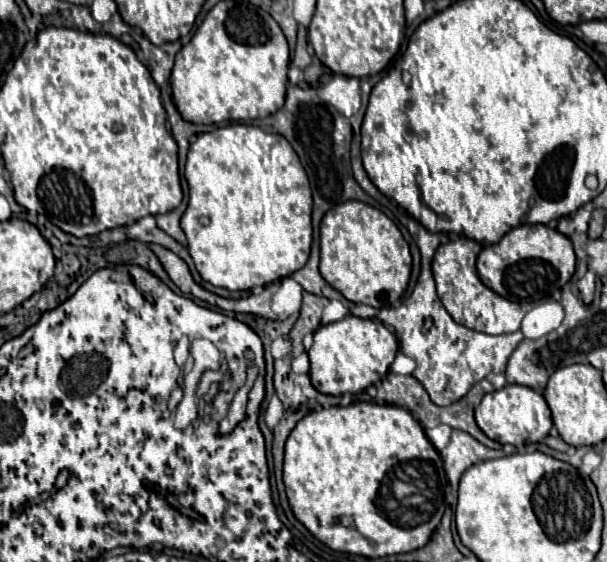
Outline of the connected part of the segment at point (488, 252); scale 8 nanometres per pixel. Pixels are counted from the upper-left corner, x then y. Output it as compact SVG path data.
M525 223L511 229L499 243L483 247L477 257L477 273L481 281L501 297L515 303L537 303L535 297L547 297L573 277L575 253L571 241L557 229Z

